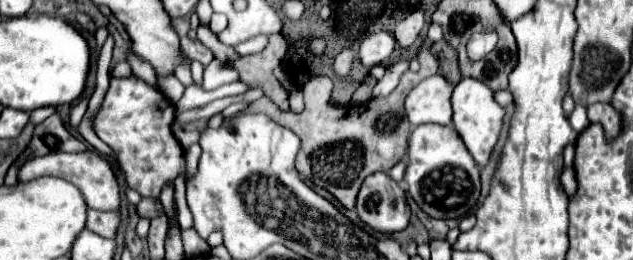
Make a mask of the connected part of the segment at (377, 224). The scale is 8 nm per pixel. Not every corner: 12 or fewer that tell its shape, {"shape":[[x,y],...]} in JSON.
{"shape":[[386,172],[364,180],[356,212],[384,234],[410,220],[406,192]]}

